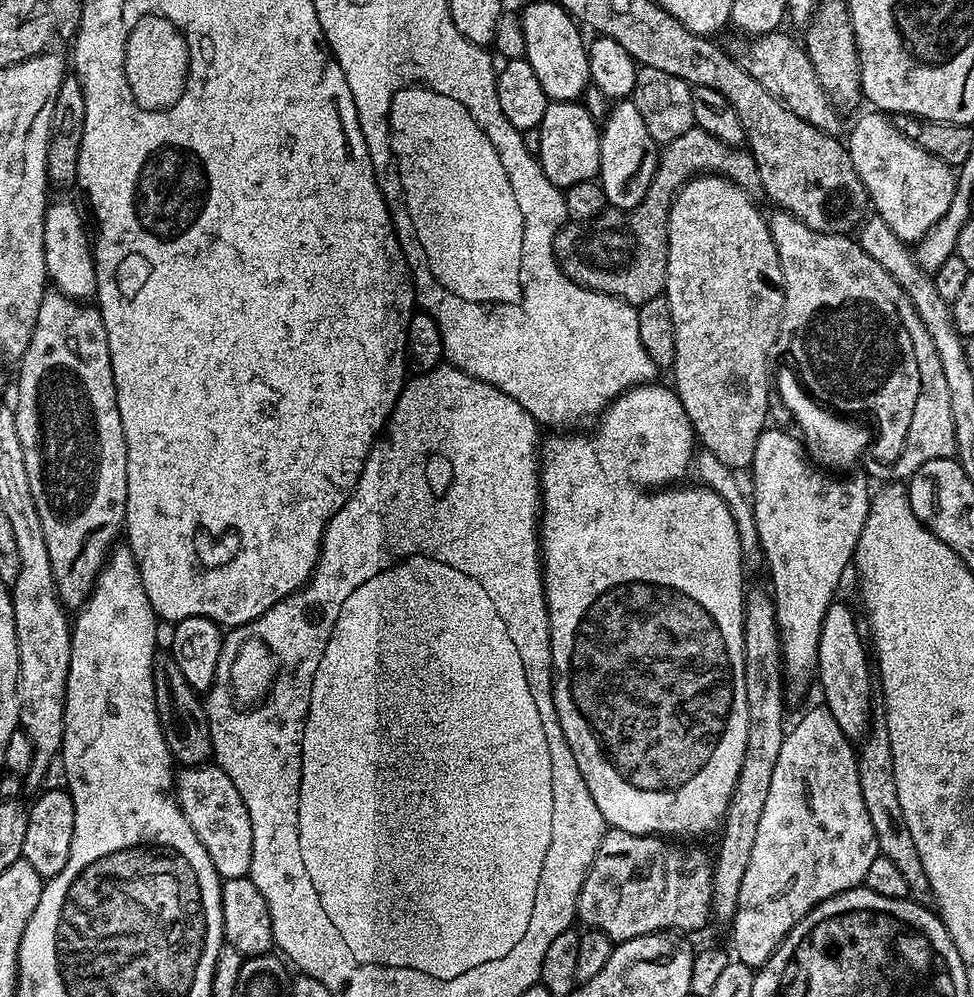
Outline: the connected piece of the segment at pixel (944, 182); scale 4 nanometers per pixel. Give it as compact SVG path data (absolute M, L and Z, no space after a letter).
M868 110L865 116L858 117L852 133L846 139L846 147L858 178L868 191L868 199L875 215L880 216L882 222L886 222L886 226L890 226L890 230L894 230L900 240L919 242L942 218L942 214L950 210L950 202L956 193L957 173L946 162L934 158L934 154L922 150L913 140L902 135L885 113Z

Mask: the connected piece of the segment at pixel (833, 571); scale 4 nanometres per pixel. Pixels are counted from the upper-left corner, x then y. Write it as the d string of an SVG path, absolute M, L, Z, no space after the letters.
M765 427L764 433L758 438L758 446L754 446L754 458L750 475L752 475L752 492L750 488L750 503L752 513L756 519L756 529L758 530L758 538L760 539L760 551L762 560L768 563L768 572L772 575L772 586L770 585L770 595L773 604L776 607L776 622L780 635L780 655L783 663L783 679L786 681L786 688L789 693L792 692L796 696L800 696L808 688L808 683L813 683L814 673L816 670L816 655L818 654L818 634L822 634L822 618L826 618L826 610L837 599L836 587L840 584L840 579L844 576L844 571L848 568L848 563L852 560L852 555L857 555L858 549L861 547L860 535L862 534L862 526L868 517L868 506L870 503L870 491L868 492L869 477L864 474L859 476L844 476L839 480L839 475L829 474L827 471L821 470L806 455L806 449L803 443L797 437L791 436L792 432L788 430L780 431L774 428Z

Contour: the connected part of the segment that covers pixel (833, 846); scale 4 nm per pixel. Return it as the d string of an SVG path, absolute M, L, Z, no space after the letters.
M823 706L812 708L796 725L789 727L784 733L782 751L778 753L778 762L774 766L774 774L770 781L770 790L766 797L766 806L762 810L762 818L758 821L758 834L754 837L754 850L750 853L750 862L746 865L746 875L742 878L742 890L738 890L738 910L734 914L730 931L732 931L732 950L731 955L737 961L744 963L753 970L758 970L774 954L774 950L790 934L790 930L810 910L814 910L816 904L821 904L824 900L834 898L851 888L861 887L866 878L866 870L870 870L870 865L874 858L881 855L878 838L875 836L874 825L870 822L870 816L866 812L866 805L862 800L862 789L859 786L859 774L857 764L857 749L853 741L842 734L842 729L838 727L838 722L834 722L834 714Z

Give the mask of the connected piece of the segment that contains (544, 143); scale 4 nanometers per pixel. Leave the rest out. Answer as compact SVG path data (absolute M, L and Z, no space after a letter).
M558 100L549 103L546 114L542 114L541 150L538 155L546 178L563 190L574 186L574 182L593 179L600 170L600 128L598 121L590 118L583 103L575 100Z

